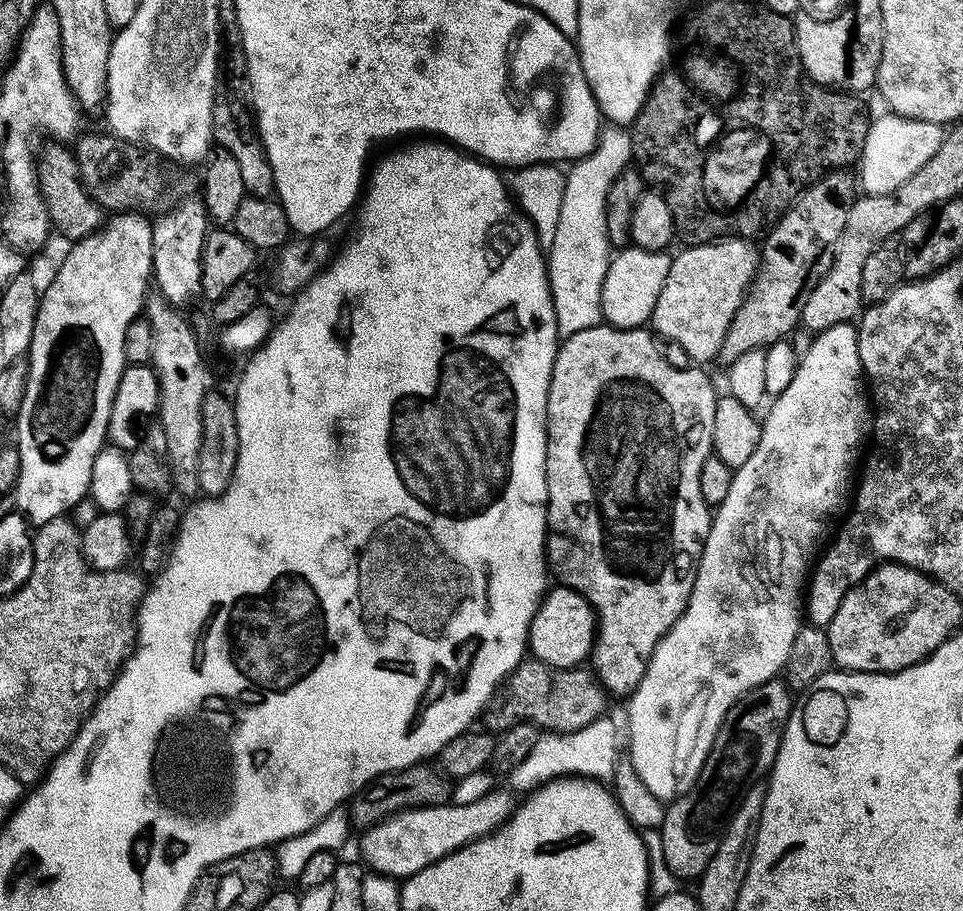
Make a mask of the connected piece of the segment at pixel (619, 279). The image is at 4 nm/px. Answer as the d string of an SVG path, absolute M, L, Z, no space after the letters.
M627 246L619 249L611 257L606 270L605 281L602 282L601 310L603 319L614 328L643 328L652 319L652 311L658 302L658 294L662 294L662 282L666 282L666 274L672 265L672 256L667 251L651 252L645 248Z

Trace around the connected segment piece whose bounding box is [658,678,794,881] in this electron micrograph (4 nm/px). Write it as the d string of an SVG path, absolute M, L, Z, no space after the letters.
M780 678L768 680L765 684L760 684L754 690L746 693L744 699L735 704L726 714L718 734L714 738L714 746L696 780L696 787L686 795L671 801L665 807L664 821L658 829L664 850L663 862L681 881L695 881L706 870L706 866L710 866L710 858L714 858L714 850L718 850L718 842L722 842L724 832L728 828L728 821L740 804L740 799L751 788L757 787L762 778L769 775L780 749L793 703L793 693L787 683Z

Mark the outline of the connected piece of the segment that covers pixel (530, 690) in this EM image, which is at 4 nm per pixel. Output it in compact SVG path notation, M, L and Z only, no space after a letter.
M525 658L525 660L512 671L506 683L503 685L502 691L493 699L490 707L487 709L487 719L492 719L492 724L497 730L505 730L512 728L520 721L528 721L536 724L541 730L551 730L553 732L572 732L578 731L588 723L594 722L596 719L603 717L606 710L609 693L605 692L604 687L600 685L600 681L596 679L591 671L585 670L583 667L575 668L551 668L549 664L543 664L535 658Z

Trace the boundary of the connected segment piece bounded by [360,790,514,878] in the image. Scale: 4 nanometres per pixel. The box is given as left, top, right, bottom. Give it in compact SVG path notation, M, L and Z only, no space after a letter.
M490 791L470 805L453 805L449 802L394 812L384 820L363 829L361 836L364 837L360 840L363 863L373 873L381 876L407 878L418 874L418 870L438 862L442 857L481 836L490 835L505 823L506 818L514 811L514 796L511 791L503 791Z

